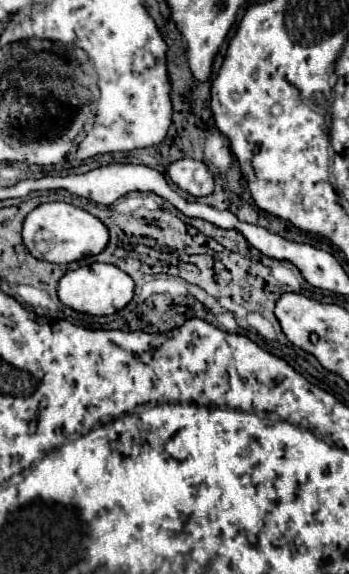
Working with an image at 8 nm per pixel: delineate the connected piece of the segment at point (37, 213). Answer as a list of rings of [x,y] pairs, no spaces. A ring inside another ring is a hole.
[[[49,202],[37,206],[23,222],[23,242],[37,260],[47,260],[53,264],[77,262],[85,256],[93,256],[105,250],[109,244],[107,226],[91,216],[89,212],[67,204],[67,202]]]

